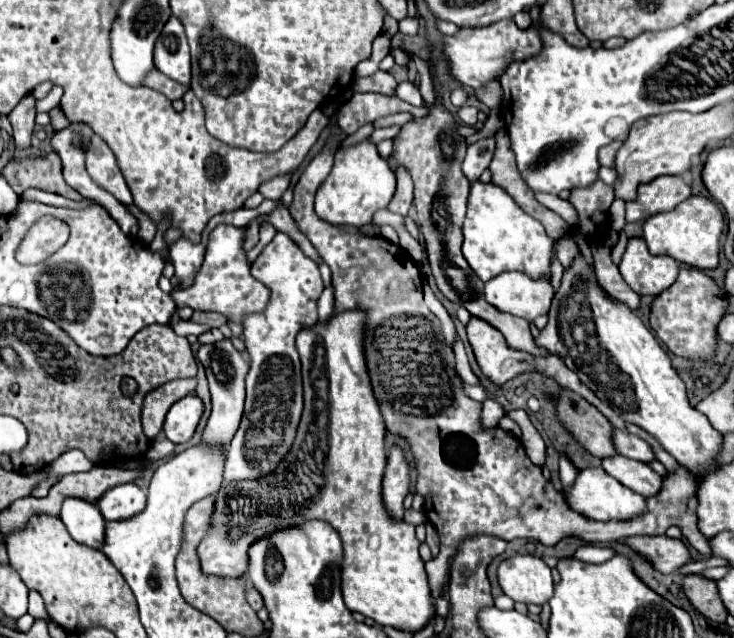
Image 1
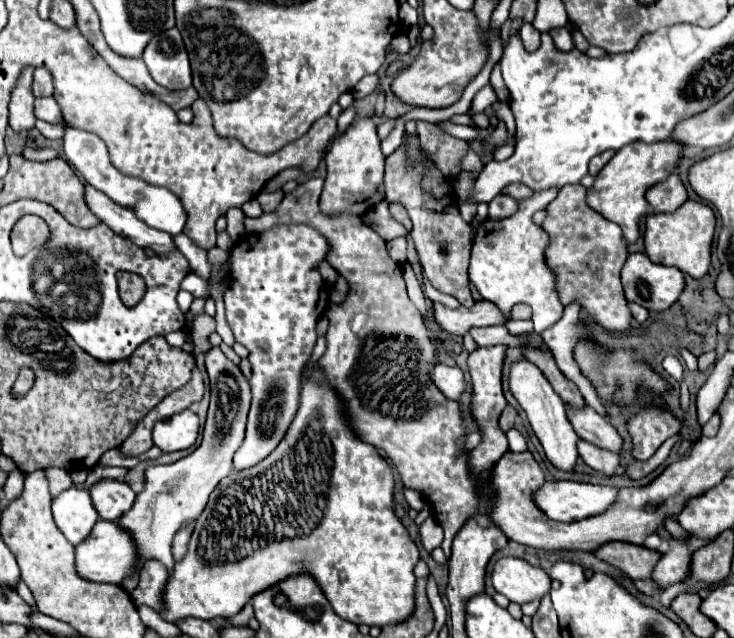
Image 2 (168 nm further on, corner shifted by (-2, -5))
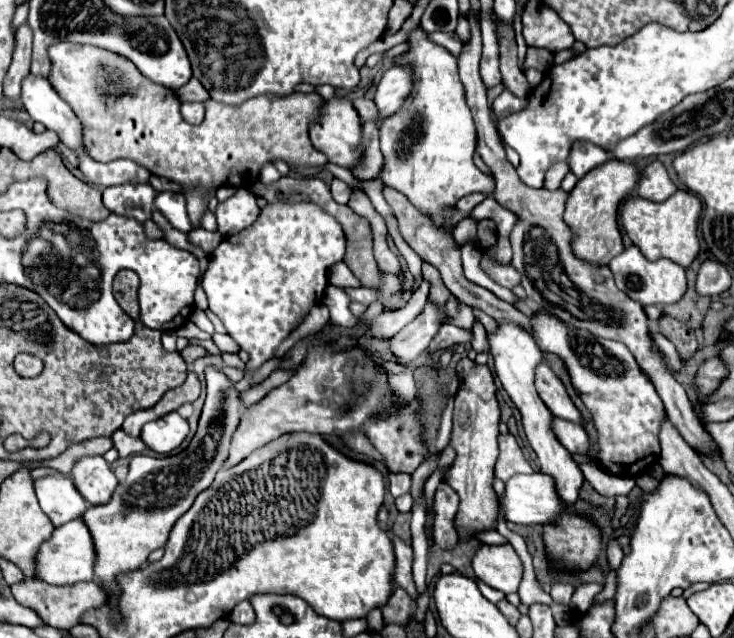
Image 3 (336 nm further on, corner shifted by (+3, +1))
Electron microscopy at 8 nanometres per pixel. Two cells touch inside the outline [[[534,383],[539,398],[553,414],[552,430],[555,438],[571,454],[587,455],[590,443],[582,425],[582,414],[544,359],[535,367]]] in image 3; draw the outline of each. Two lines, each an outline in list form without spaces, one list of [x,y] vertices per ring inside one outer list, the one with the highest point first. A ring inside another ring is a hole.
[[[544,359],[535,367],[534,383],[536,393],[553,417],[583,423],[582,414],[569,398],[562,381],[555,376]]]
[[[552,418],[552,430],[555,438],[571,454],[586,454],[590,443],[583,423],[571,422],[563,418]]]

